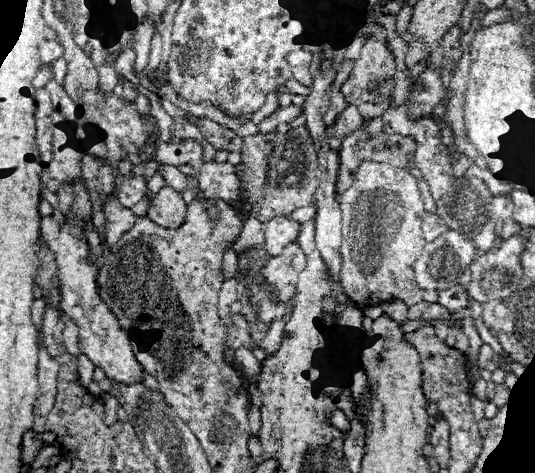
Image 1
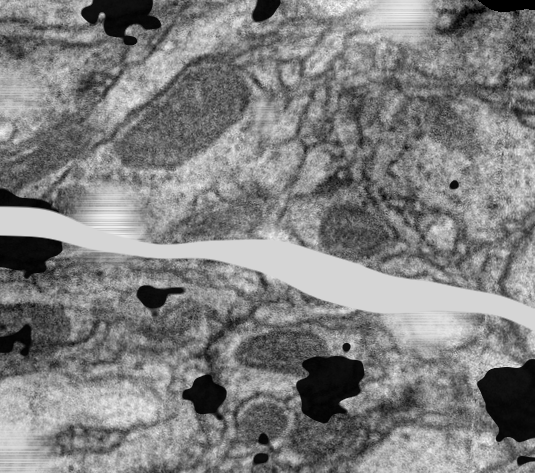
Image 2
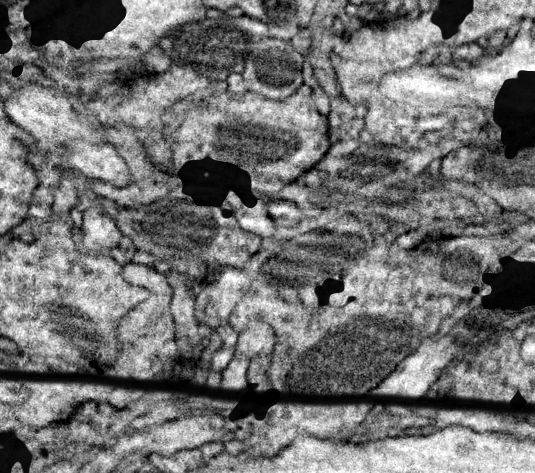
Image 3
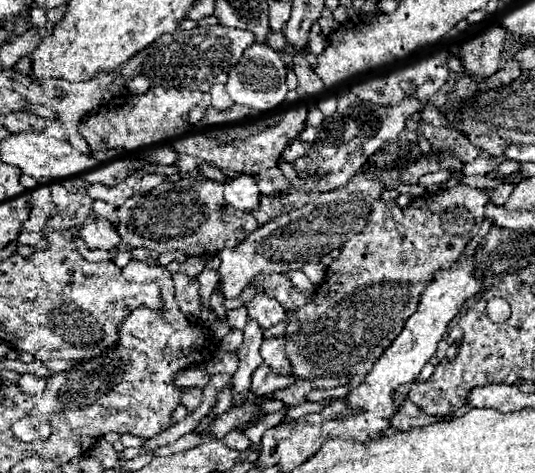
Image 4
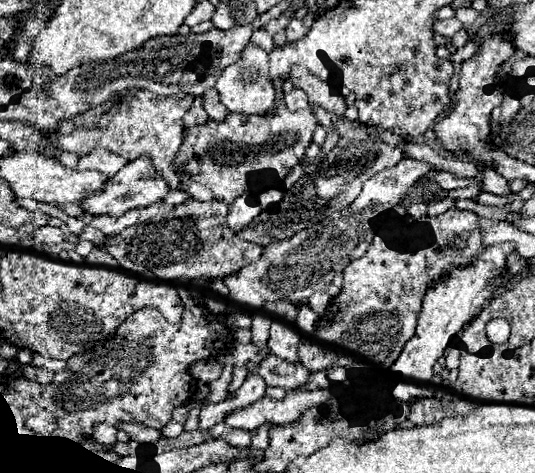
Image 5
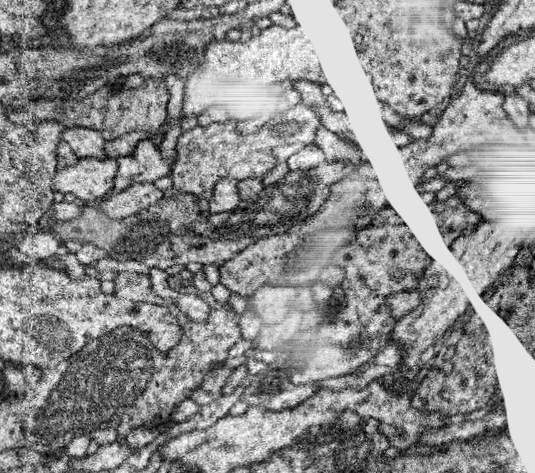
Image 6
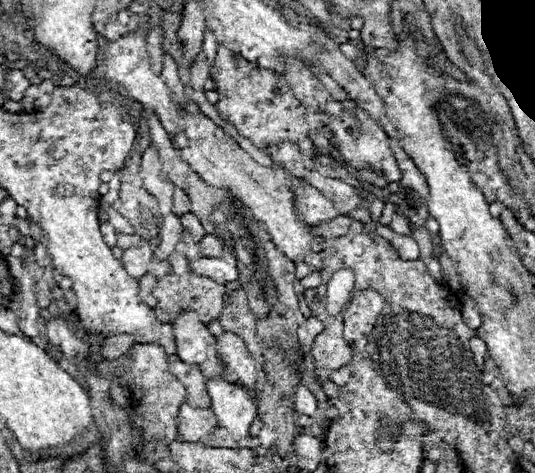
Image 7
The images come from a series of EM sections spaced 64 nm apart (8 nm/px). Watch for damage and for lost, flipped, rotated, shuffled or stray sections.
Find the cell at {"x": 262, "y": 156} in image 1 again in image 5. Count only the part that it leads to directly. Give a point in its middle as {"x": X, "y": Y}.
{"x": 192, "y": 241}

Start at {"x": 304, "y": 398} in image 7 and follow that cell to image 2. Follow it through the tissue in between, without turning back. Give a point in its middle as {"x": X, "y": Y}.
{"x": 441, "y": 236}

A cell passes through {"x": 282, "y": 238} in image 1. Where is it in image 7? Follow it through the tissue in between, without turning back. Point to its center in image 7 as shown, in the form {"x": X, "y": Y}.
{"x": 220, "y": 269}

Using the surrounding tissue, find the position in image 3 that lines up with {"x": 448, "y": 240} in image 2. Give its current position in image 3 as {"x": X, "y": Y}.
{"x": 89, "y": 223}

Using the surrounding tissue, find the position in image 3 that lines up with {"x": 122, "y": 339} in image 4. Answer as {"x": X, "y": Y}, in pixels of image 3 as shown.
{"x": 111, "y": 341}

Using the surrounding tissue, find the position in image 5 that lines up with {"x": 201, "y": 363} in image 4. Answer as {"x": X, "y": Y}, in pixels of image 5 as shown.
{"x": 208, "y": 356}

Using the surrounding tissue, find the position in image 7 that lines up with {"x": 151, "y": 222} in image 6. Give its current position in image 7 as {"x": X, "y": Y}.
{"x": 260, "y": 337}

